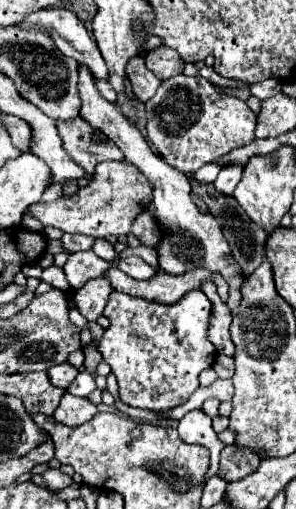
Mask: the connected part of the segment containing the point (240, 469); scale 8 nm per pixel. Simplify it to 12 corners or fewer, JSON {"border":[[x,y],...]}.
{"border":[[245,447],[221,451],[217,475],[227,483],[251,475],[261,459]]}

